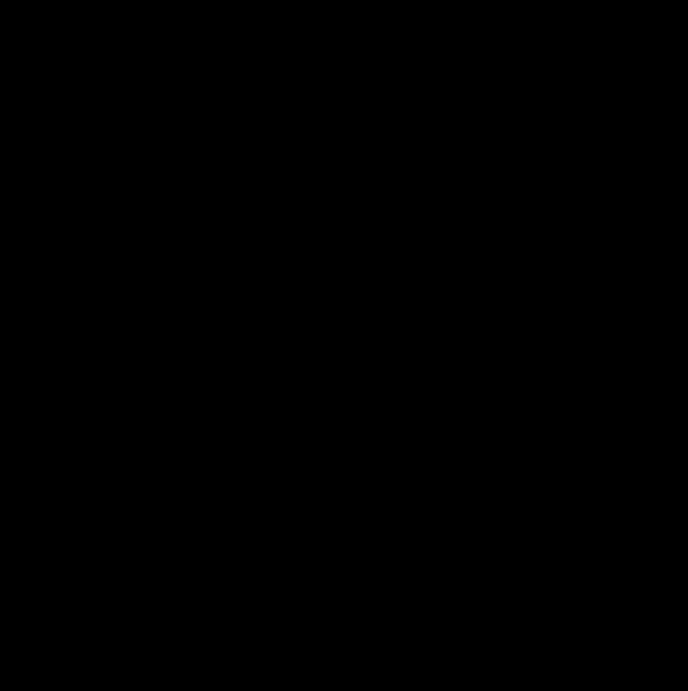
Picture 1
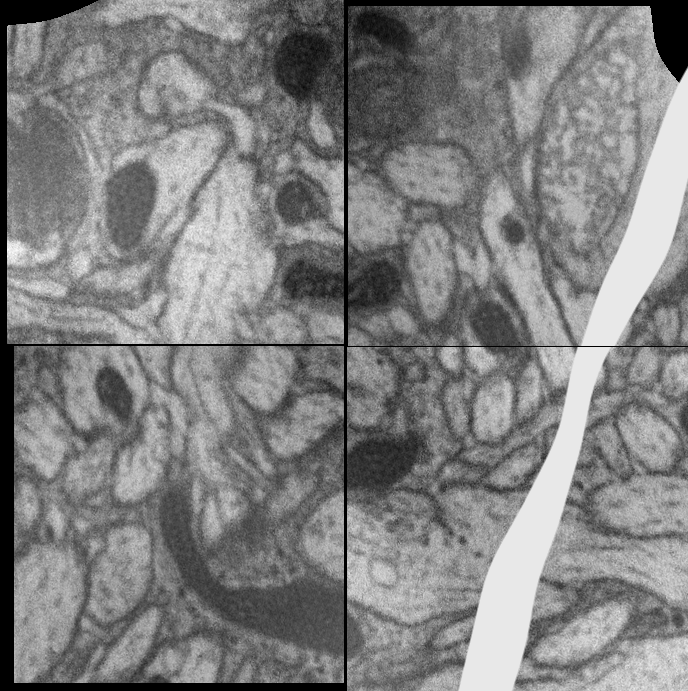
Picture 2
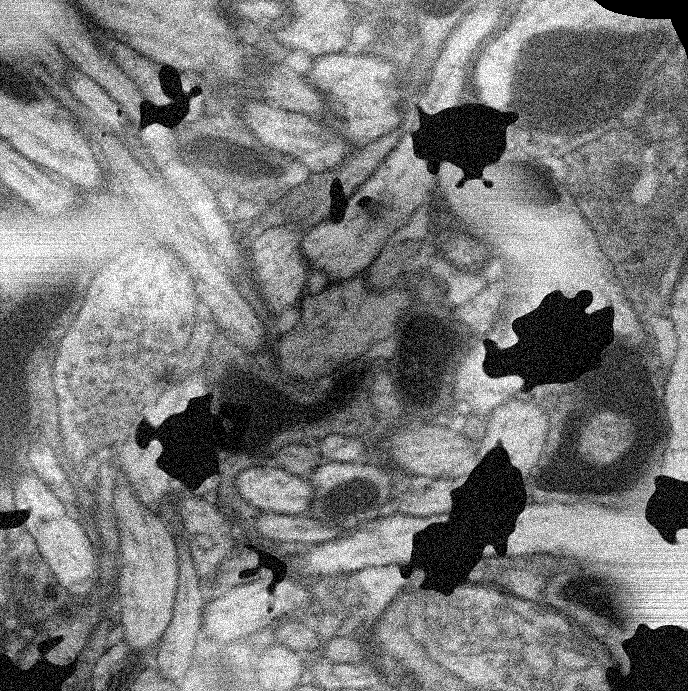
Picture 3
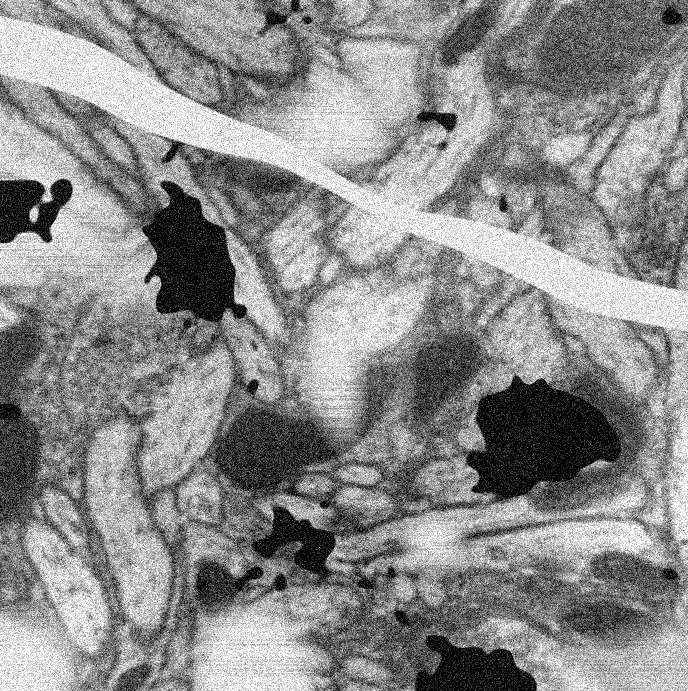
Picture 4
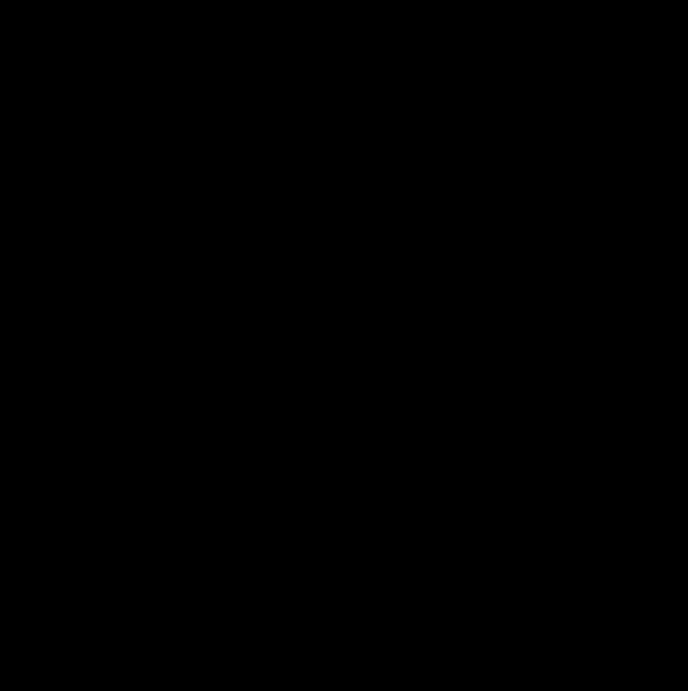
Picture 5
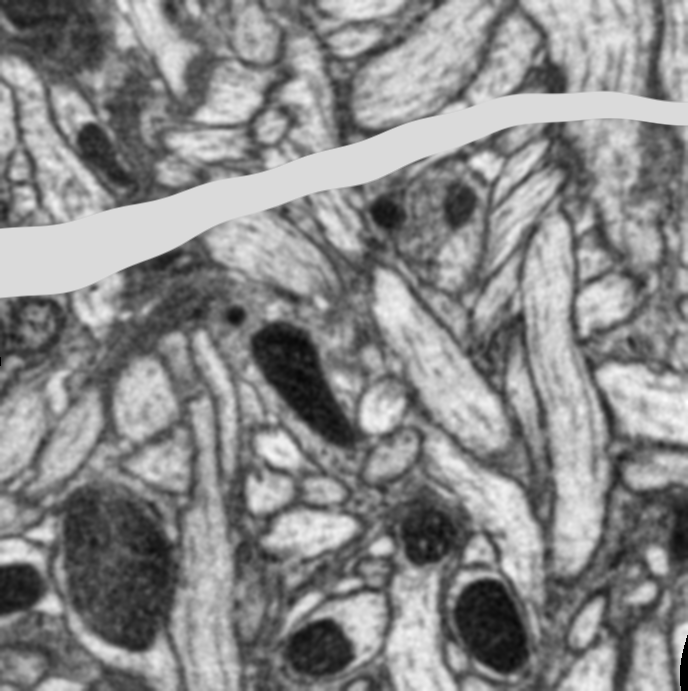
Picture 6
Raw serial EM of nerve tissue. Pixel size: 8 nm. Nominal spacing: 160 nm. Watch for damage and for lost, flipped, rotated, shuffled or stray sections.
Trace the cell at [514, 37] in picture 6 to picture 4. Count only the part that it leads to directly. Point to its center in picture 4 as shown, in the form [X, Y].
[196, 79]

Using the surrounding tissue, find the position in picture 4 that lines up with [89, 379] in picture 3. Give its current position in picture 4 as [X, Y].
[84, 393]

